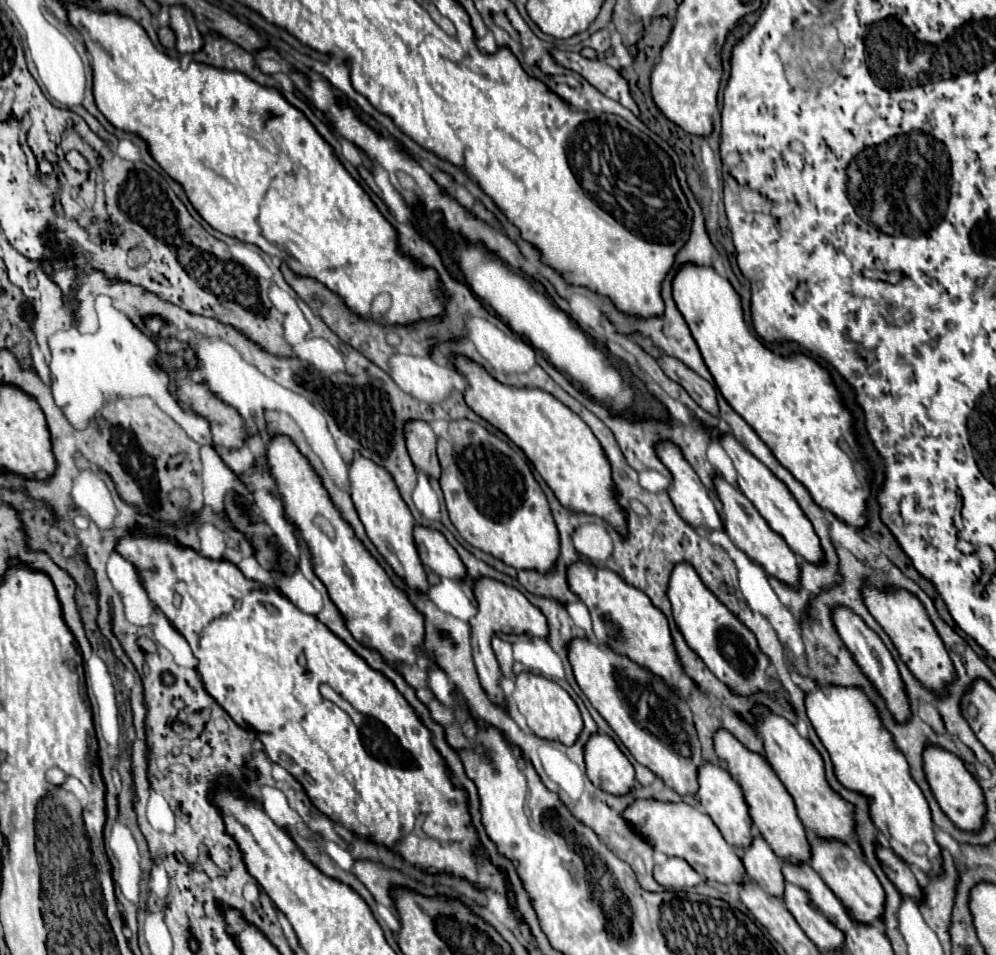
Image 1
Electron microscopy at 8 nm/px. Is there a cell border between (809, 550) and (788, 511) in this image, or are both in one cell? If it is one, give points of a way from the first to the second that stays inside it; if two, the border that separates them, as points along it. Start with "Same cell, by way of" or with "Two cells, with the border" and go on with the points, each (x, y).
Same cell, by way of (799, 530)

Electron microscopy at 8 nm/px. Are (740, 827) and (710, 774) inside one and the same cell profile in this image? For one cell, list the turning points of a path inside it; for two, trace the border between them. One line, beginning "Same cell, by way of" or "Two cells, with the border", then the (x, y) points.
Same cell, by way of (732, 818)

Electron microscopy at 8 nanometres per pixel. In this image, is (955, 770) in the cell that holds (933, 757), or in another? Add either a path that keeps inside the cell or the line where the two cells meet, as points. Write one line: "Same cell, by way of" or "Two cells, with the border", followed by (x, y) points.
Same cell, by way of (945, 760)

